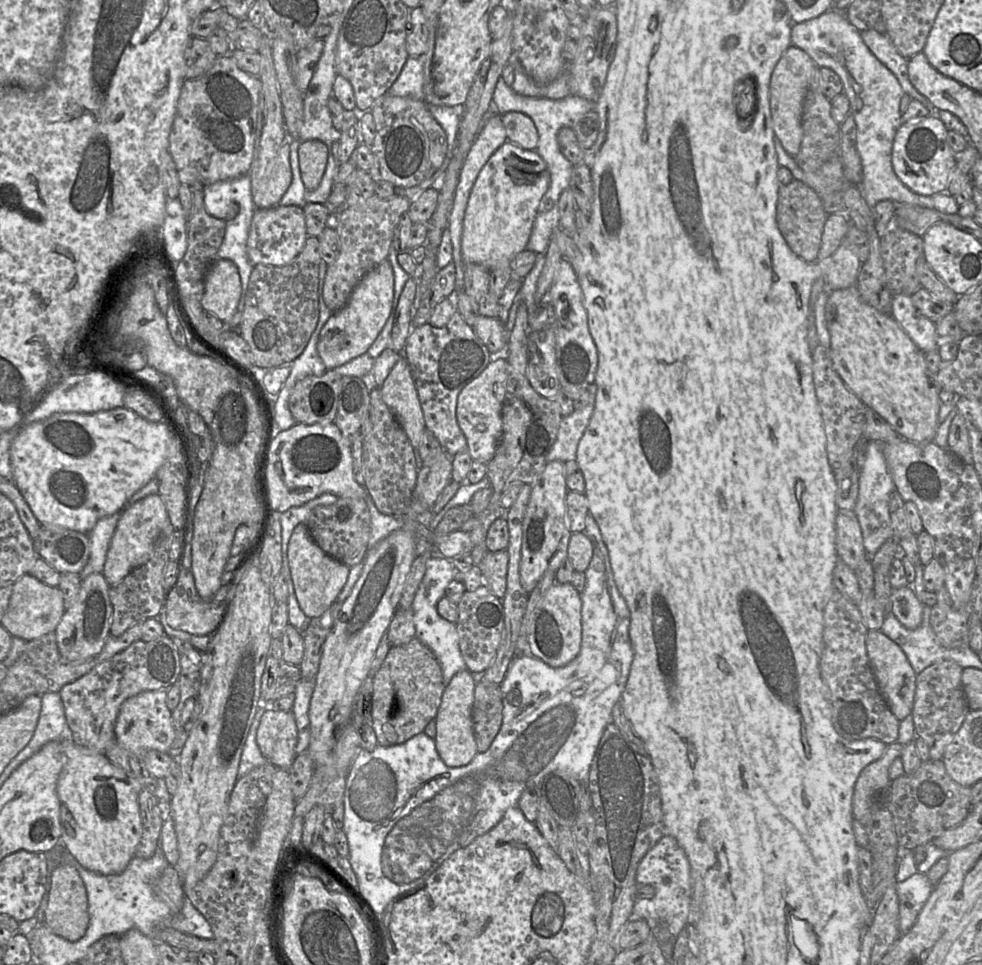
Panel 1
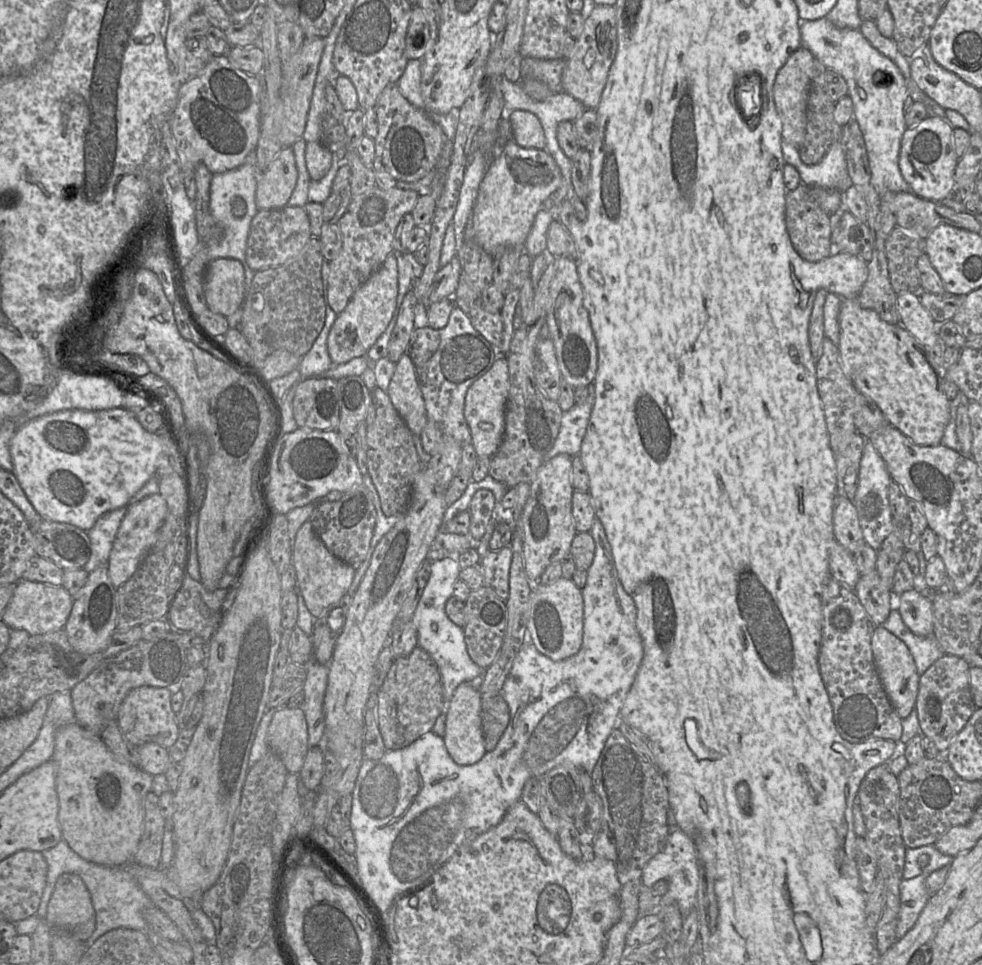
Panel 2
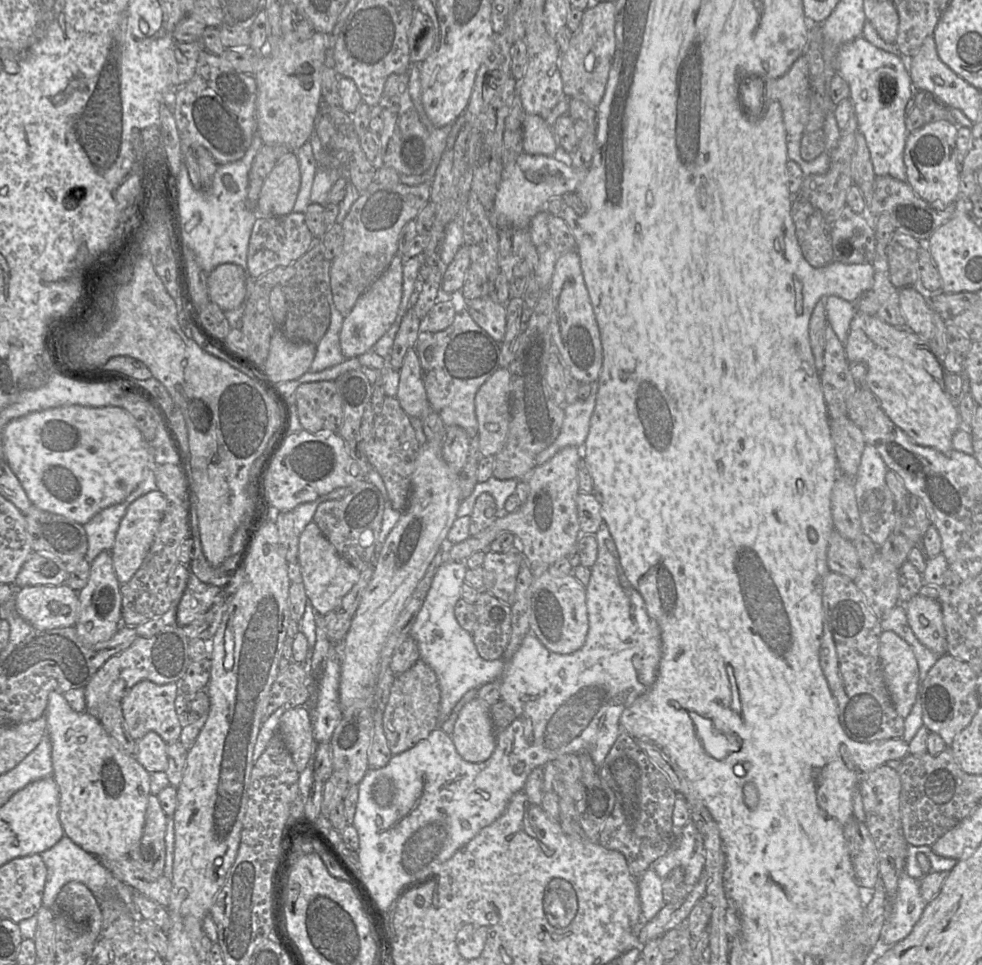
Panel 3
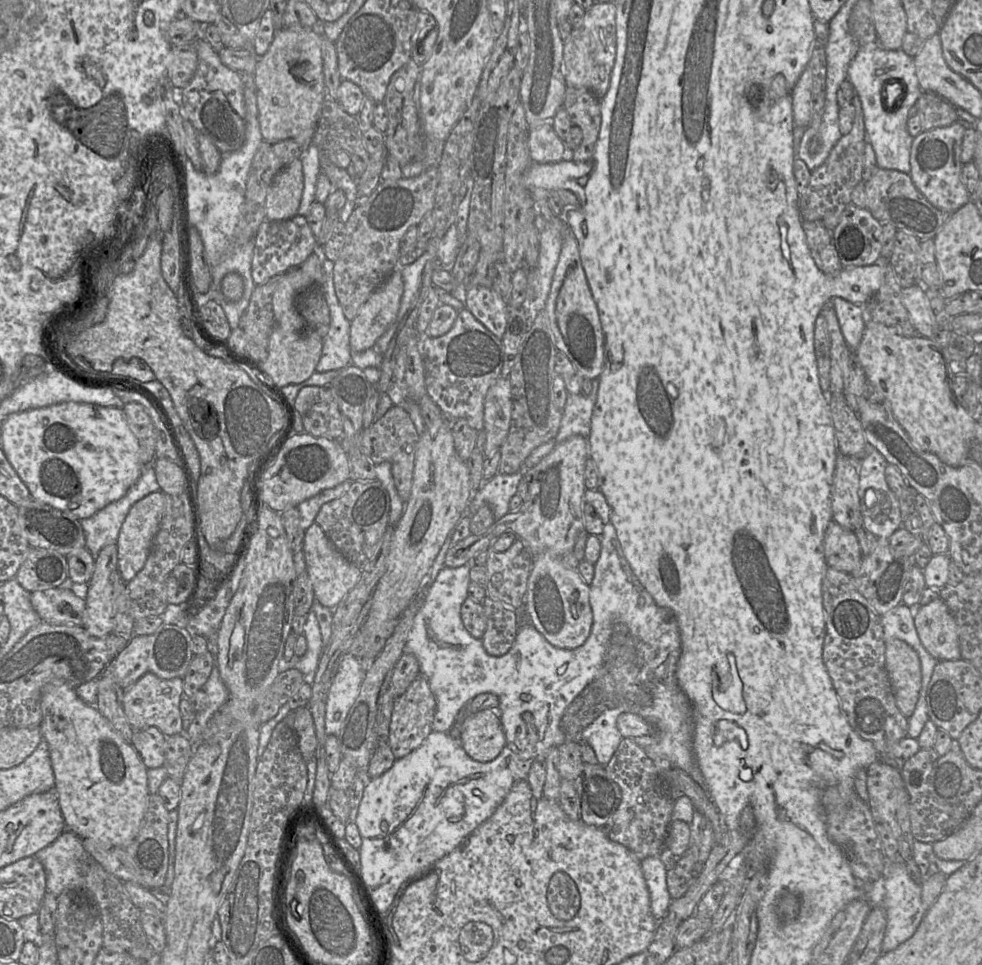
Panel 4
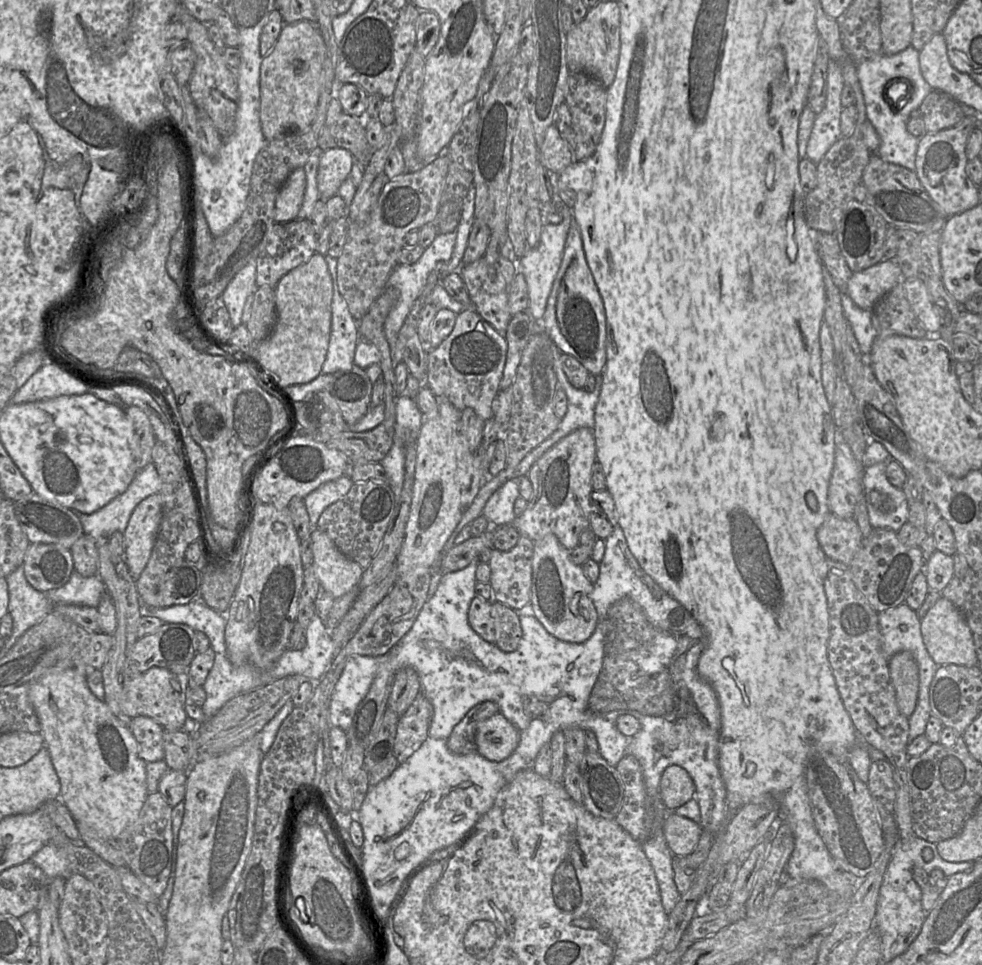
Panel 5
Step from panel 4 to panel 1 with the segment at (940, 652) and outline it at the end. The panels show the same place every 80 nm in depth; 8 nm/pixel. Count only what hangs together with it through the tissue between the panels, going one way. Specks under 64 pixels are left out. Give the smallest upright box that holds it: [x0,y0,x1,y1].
[890,585,924,629]

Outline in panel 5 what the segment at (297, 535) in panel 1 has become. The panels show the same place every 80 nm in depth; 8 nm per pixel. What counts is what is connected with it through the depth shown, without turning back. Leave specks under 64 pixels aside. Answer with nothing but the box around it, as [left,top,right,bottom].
[310,527,364,599]

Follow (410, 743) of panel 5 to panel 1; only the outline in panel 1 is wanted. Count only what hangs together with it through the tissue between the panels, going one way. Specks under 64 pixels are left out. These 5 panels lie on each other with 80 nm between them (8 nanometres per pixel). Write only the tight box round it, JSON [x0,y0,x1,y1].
[372,639,445,744]

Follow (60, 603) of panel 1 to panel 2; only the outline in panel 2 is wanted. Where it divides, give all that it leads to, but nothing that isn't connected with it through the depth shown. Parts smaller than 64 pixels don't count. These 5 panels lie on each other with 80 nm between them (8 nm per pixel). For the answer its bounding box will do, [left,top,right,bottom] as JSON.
[1,579,74,636]

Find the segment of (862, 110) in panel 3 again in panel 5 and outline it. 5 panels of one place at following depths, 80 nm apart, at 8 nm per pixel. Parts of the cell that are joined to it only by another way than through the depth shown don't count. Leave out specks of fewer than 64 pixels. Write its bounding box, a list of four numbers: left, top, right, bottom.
[857,45,933,171]

